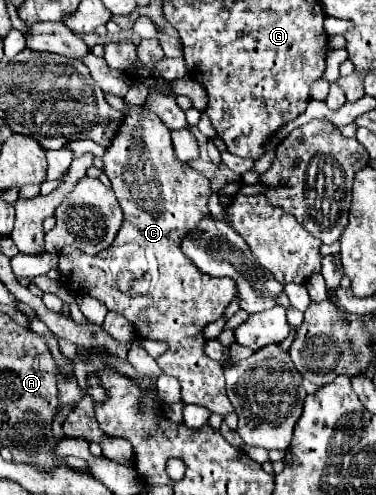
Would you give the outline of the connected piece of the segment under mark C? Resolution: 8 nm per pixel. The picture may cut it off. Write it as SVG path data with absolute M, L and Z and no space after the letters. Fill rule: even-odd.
M148 111L144 117L142 115L124 117L120 133L106 149L102 161L104 173L108 175L112 190L124 211L124 223L114 243L98 255L86 255L72 245L68 247L64 245L58 263L62 281L72 293L94 297L102 301L108 311L124 315L128 323L134 327L134 333L138 337L168 343L168 351L164 351L164 355L158 357L158 365L162 373L172 375L180 381L184 403L206 407L210 413L218 413L222 417L234 413L232 403L226 397L224 367L204 353L208 341L204 337L204 327L210 321L216 321L230 305L230 301L236 295L236 283L230 277L218 279L208 277L208 273L200 273L200 269L196 269L196 265L192 265L192 261L188 261L188 257L184 257L180 249L180 237L192 233L192 229L196 229L204 217L210 217L208 199L212 197L212 187L208 177L196 173L190 165L176 161L170 141L170 129L154 113Z

